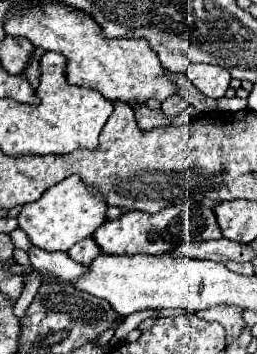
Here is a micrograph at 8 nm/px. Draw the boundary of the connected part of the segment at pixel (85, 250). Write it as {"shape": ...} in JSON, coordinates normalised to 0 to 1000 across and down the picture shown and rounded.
{"shape":[[[354,669],[292,686],[292,698],[261,709],[261,720],[284,726],[284,737],[300,737],[300,743],[315,743],[315,749],[346,749],[385,715],[393,715],[393,703],[377,698],[377,686],[370,686]]]}

